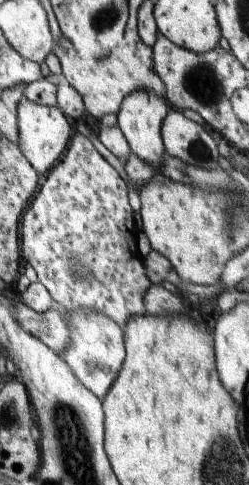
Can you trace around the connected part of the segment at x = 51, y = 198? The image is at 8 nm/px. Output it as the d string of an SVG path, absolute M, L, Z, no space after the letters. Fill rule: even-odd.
M82 134L74 135L66 155L49 171L22 218L24 259L32 265L39 282L53 296L55 306L64 307L66 311L98 311L124 327L131 318L147 313L144 297L150 287L150 279L146 279L136 247L136 237L128 233L136 233L136 229L124 179L96 150L90 139Z

